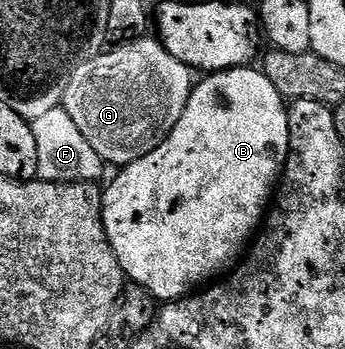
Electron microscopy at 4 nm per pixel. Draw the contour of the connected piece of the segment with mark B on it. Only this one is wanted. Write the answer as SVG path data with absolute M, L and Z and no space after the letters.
M261 68L225 69L223 73L212 73L201 79L203 81L199 85L197 82L193 86L176 127L164 139L164 143L160 143L160 147L156 147L156 151L152 151L148 155L136 159L131 165L125 166L119 172L122 174L110 186L105 186L102 194L104 231L123 274L133 284L145 289L151 297L162 303L180 301L183 297L193 294L199 287L221 278L243 256L244 250L251 244L252 238L259 232L260 226L263 224L264 210L271 204L272 198L275 196L282 170L286 167L286 156L290 153L287 102L280 95L280 91L276 91L276 87L272 87L272 83Z

